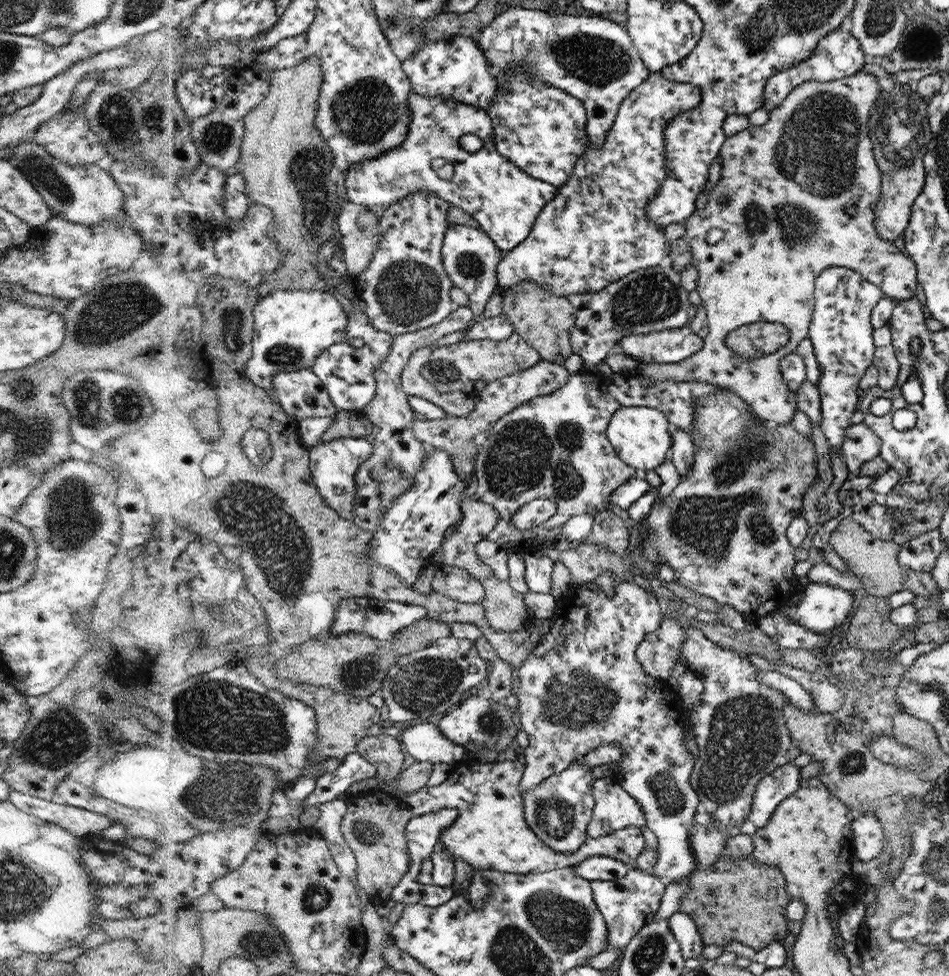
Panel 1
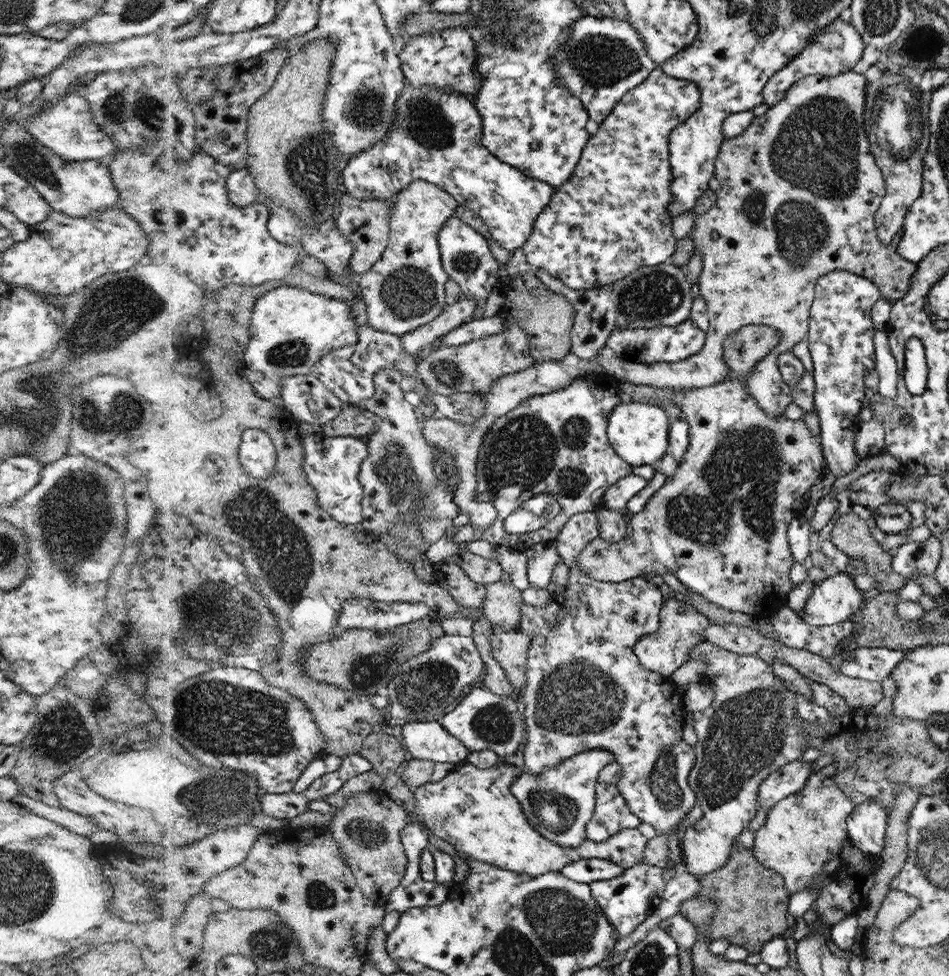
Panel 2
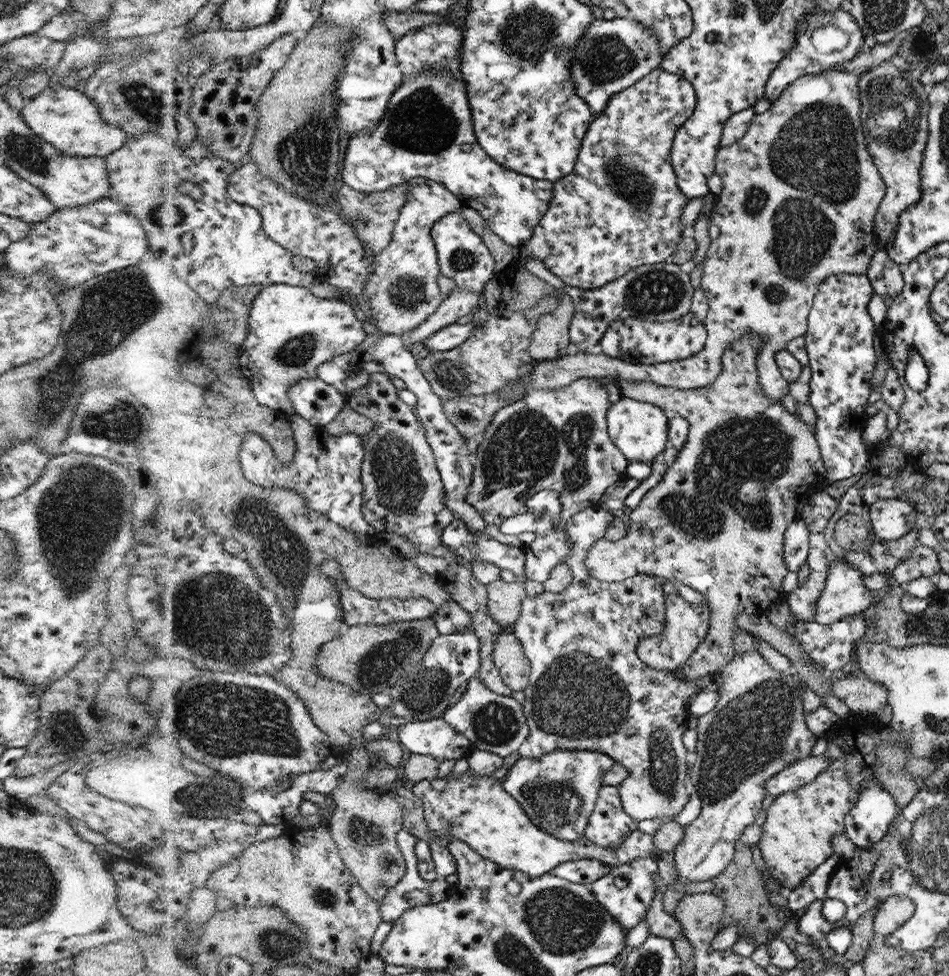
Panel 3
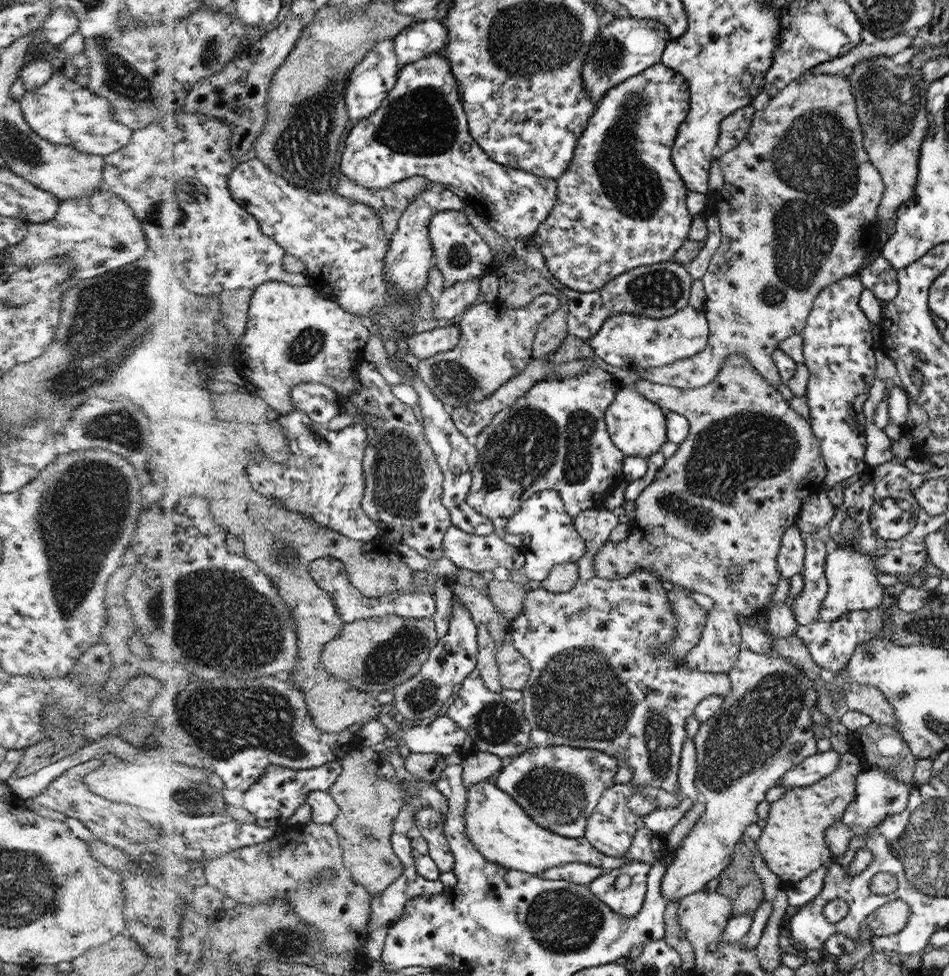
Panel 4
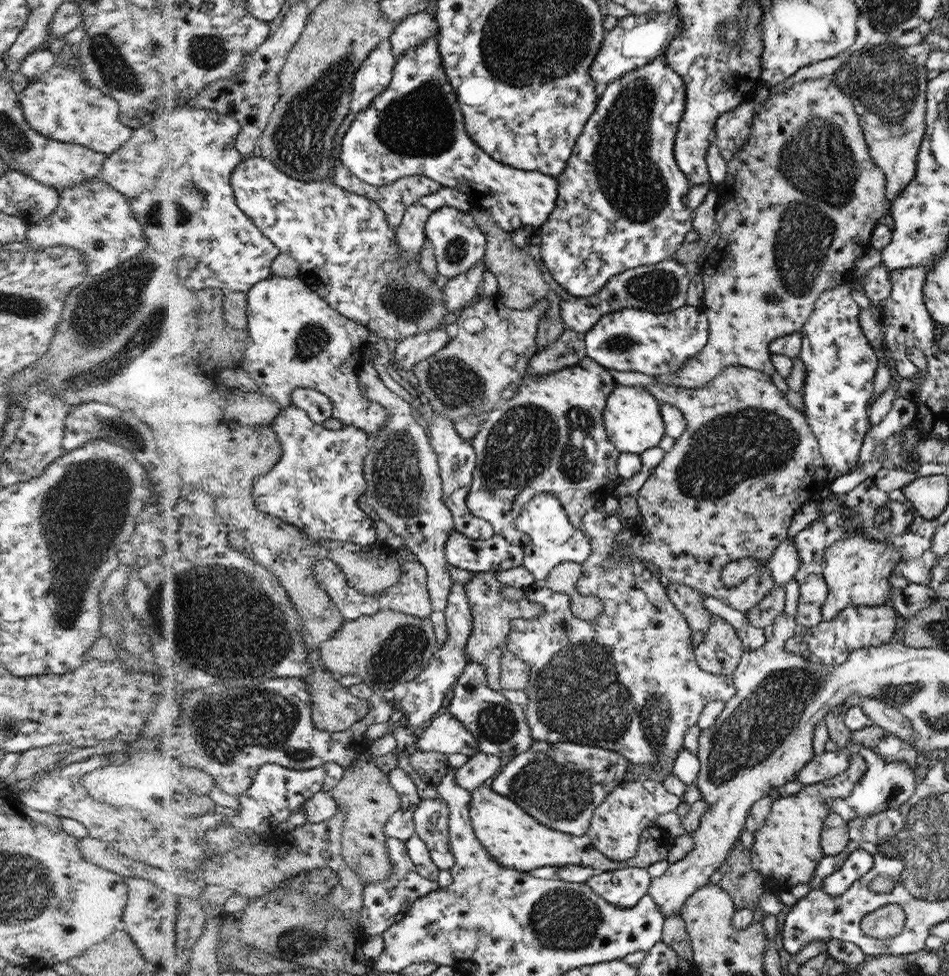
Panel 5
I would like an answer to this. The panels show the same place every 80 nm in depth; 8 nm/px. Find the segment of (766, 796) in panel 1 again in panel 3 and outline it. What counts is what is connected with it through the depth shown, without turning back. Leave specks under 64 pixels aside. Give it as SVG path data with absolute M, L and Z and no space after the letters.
M825 755L799 760L781 770L776 776L769 778L766 784L767 793L777 797L785 792L798 790L801 786L812 782L830 765L831 760Z

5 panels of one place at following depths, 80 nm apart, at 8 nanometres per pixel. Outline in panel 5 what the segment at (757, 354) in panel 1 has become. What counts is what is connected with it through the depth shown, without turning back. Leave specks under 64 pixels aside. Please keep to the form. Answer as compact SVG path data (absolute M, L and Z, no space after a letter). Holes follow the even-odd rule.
M741 364L727 366L714 381L699 389L660 383L645 386L645 389L659 399L661 406L665 404L676 406L686 420L687 428L686 431L682 433L682 436L678 438L678 440L675 440L674 448L665 452L664 458L662 458L662 461L656 466L655 472L648 476L648 480L646 480L644 486L638 490L638 494L636 495L637 505L642 511L643 521L638 525L638 528L635 529L635 535L631 540L625 544L620 551L616 551L614 554L618 554L618 560L620 560L620 562L628 562L628 560L648 562L662 574L667 582L680 583L694 587L706 596L712 596L712 598L721 600L726 606L734 610L747 613L748 610L754 608L754 606L775 587L773 578L770 576L767 568L765 568L765 564L768 564L770 556L779 549L780 543L787 538L792 516L794 516L797 510L800 510L800 506L810 498L810 494L812 494L812 492L810 492L812 480L818 478L818 482L820 482L820 480L824 480L824 476L828 474L828 470L824 468L824 462L826 460L822 460L823 456L820 456L819 442L815 438L815 434L812 434L813 431L810 430L811 426L806 424L804 414L802 414L802 412L796 412L796 408L792 408L792 406L788 404L788 400L784 398L782 391L780 391L774 383L770 382L770 377L764 371L754 370L748 366L742 366ZM743 558L754 558L754 560L758 560L761 564L761 568L747 577L740 585L732 588L726 587L720 579L722 569L728 563ZM715 617L705 640L695 647L696 660L710 674L731 675L743 656L743 644L735 628L724 618Z

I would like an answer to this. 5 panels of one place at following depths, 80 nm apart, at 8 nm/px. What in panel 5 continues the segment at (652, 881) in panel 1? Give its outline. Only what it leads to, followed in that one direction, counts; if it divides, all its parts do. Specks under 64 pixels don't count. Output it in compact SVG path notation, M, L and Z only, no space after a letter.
M624 868L599 872L587 880L587 885L600 898L616 908L634 908L650 889L652 876L646 868Z

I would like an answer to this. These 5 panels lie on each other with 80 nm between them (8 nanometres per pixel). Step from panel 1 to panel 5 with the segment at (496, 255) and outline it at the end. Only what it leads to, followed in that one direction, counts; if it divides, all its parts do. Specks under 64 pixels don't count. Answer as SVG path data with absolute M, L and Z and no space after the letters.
M444 207L436 211L431 217L428 217L426 235L432 248L434 248L439 287L443 288L448 279L466 273L476 263L483 263L484 257L486 257L487 237L479 229L479 225L470 212L460 211L452 207Z

